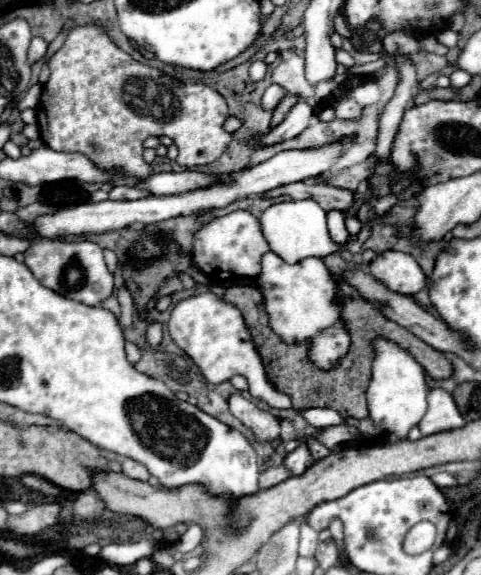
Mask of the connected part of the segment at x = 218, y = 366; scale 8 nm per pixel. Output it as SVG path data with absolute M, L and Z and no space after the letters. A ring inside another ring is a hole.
M213 292L195 294L175 304L167 328L171 340L199 366L207 382L221 384L241 374L249 380L253 398L263 400L271 408L291 408L289 396L281 394L281 390L277 390L273 382L265 378L265 366L261 366L261 356L257 354L253 340L249 338L249 330L237 306L229 306L229 302L215 296Z

